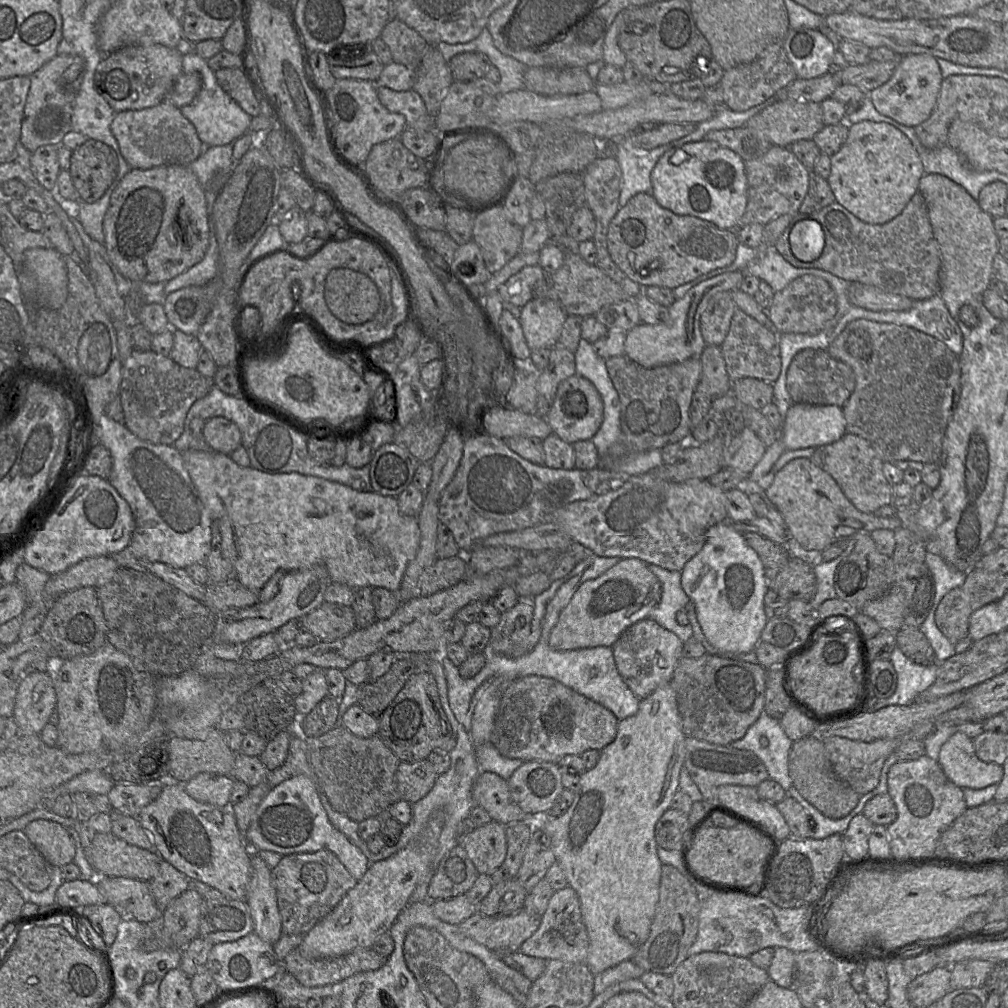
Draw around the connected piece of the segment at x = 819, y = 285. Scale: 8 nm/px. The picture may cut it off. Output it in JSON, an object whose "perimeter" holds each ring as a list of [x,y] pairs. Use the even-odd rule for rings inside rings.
{"perimeter":[[[817,276],[796,278],[783,290],[775,292],[767,316],[778,334],[800,333],[815,335],[831,320],[837,311],[836,295],[830,284]]]}

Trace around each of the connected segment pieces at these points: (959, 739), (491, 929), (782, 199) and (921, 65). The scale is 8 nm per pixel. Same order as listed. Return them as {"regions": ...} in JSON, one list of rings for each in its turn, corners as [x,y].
{"regions":[[[[960,731],[941,746],[937,762],[945,776],[961,789],[983,789],[998,785],[1003,778],[1003,765],[981,761],[975,754],[973,739]]],[[[524,908],[507,916],[486,916],[476,912],[460,923],[459,929],[463,934],[486,946],[493,952],[516,952],[521,945],[538,929],[541,917],[531,915]]],[[[772,145],[761,157],[745,161],[747,205],[740,226],[751,223],[766,225],[773,219],[789,214],[795,216],[807,194],[809,172],[789,147]]],[[[930,54],[903,55],[890,77],[883,85],[869,92],[876,110],[905,126],[915,127],[932,114],[940,93],[943,77],[937,58]]]]}

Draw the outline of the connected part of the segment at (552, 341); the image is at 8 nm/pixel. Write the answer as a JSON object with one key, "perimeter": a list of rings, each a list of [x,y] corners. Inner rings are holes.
{"perimeter":[[[532,298],[522,308],[518,319],[530,350],[558,345],[567,318],[560,304],[549,298]]]}

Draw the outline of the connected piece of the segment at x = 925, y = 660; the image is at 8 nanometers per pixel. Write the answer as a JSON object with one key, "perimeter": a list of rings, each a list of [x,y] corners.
{"perimeter":[[[902,626],[895,632],[895,641],[896,646],[914,663],[919,665],[937,663],[931,644],[919,628]]]}

